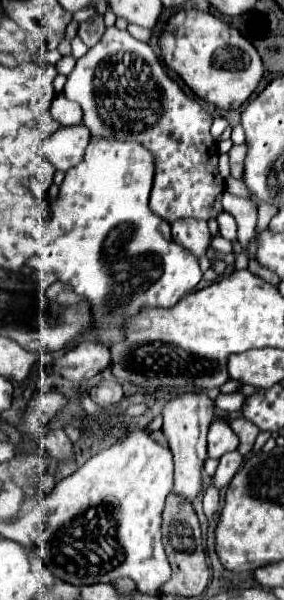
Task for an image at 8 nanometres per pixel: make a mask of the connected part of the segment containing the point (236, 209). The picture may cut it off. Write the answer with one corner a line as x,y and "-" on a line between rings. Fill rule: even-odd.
225,192
225,194
223,194
223,208
225,208
225,212
229,212
229,214
235,218
239,244
241,244
243,250
247,252
247,246
249,246
251,238
255,236
257,206
255,206
251,200
243,200
243,198
237,198
237,196

